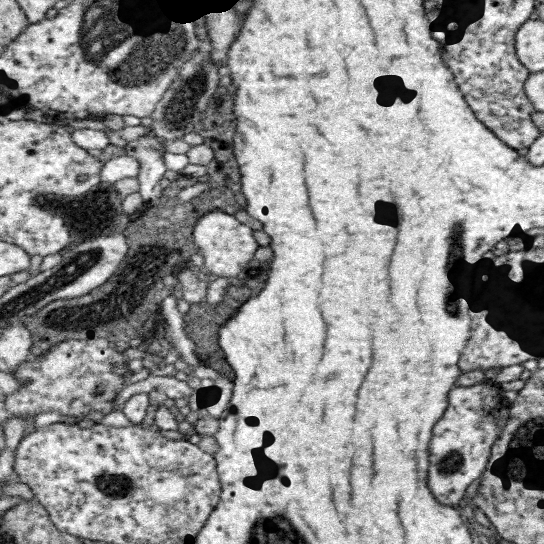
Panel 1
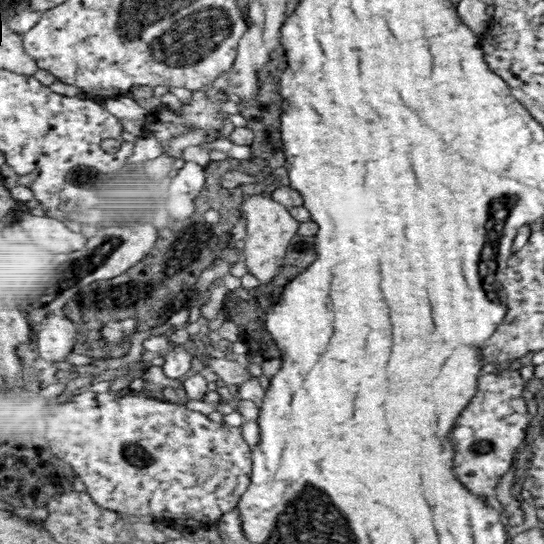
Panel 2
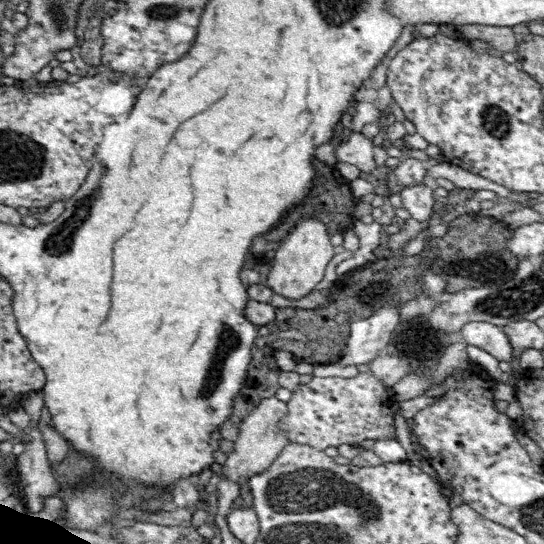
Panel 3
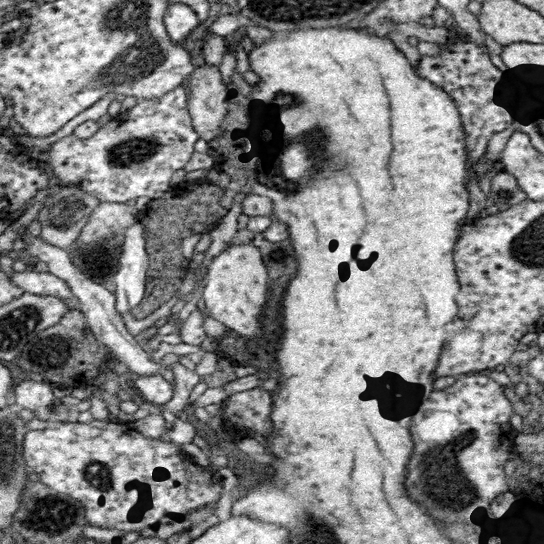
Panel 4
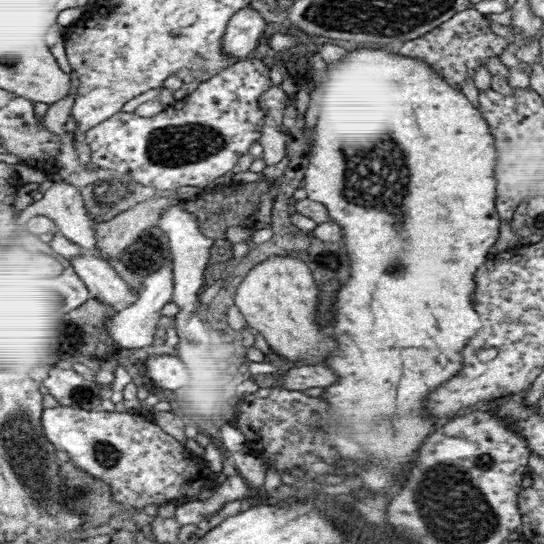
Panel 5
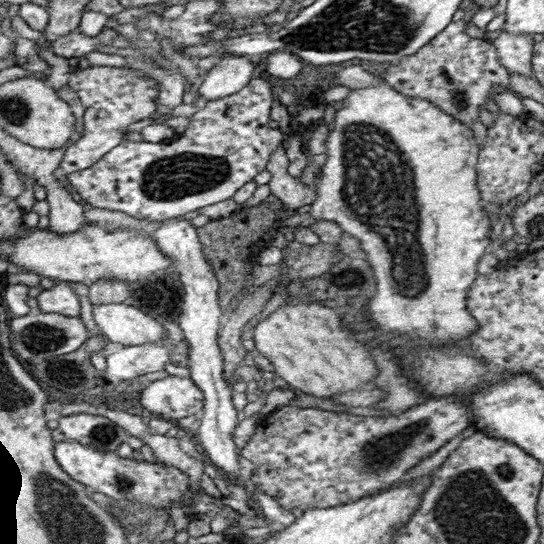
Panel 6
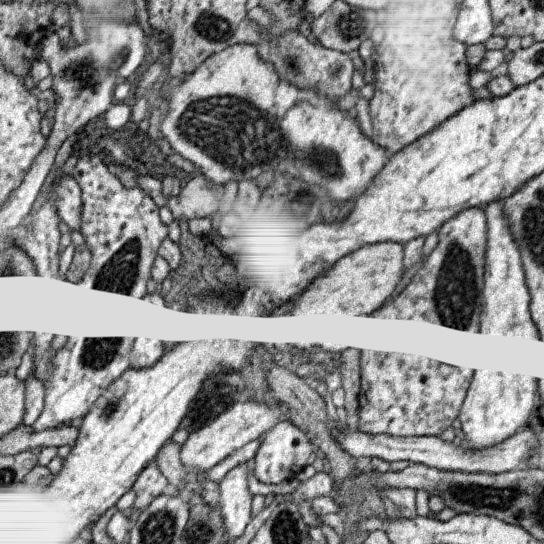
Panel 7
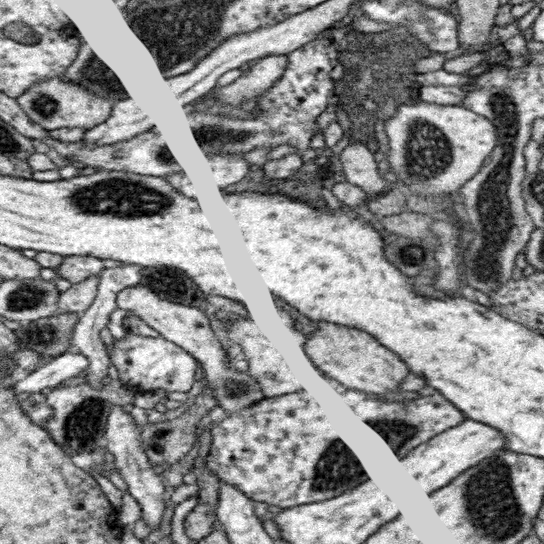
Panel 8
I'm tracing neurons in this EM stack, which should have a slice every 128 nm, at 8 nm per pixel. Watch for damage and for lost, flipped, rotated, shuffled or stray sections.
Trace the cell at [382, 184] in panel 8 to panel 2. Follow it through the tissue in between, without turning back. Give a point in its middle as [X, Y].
[268, 6]

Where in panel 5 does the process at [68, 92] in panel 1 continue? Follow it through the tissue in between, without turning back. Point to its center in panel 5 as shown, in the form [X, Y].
[150, 27]

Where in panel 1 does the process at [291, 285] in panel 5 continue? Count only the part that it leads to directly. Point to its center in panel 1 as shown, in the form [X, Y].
[227, 245]

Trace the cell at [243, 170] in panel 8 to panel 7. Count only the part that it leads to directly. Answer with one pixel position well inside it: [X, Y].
[147, 349]

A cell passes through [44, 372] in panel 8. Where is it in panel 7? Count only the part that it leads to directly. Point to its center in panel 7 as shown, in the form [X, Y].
[236, 501]

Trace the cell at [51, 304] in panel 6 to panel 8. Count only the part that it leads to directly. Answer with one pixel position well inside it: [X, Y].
[73, 268]

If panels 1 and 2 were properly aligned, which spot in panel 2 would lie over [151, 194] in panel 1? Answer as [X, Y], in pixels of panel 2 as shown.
[187, 172]

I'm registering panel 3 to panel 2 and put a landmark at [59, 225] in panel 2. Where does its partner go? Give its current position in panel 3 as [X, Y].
[494, 355]

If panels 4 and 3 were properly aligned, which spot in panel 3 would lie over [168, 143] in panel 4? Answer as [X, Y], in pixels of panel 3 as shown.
[302, 404]

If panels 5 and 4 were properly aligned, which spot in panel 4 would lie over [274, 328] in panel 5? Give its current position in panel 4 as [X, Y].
[246, 327]

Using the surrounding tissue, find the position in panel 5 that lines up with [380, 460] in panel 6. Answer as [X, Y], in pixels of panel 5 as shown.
[364, 444]

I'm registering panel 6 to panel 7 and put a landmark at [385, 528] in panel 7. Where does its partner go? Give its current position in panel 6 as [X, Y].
[166, 521]

